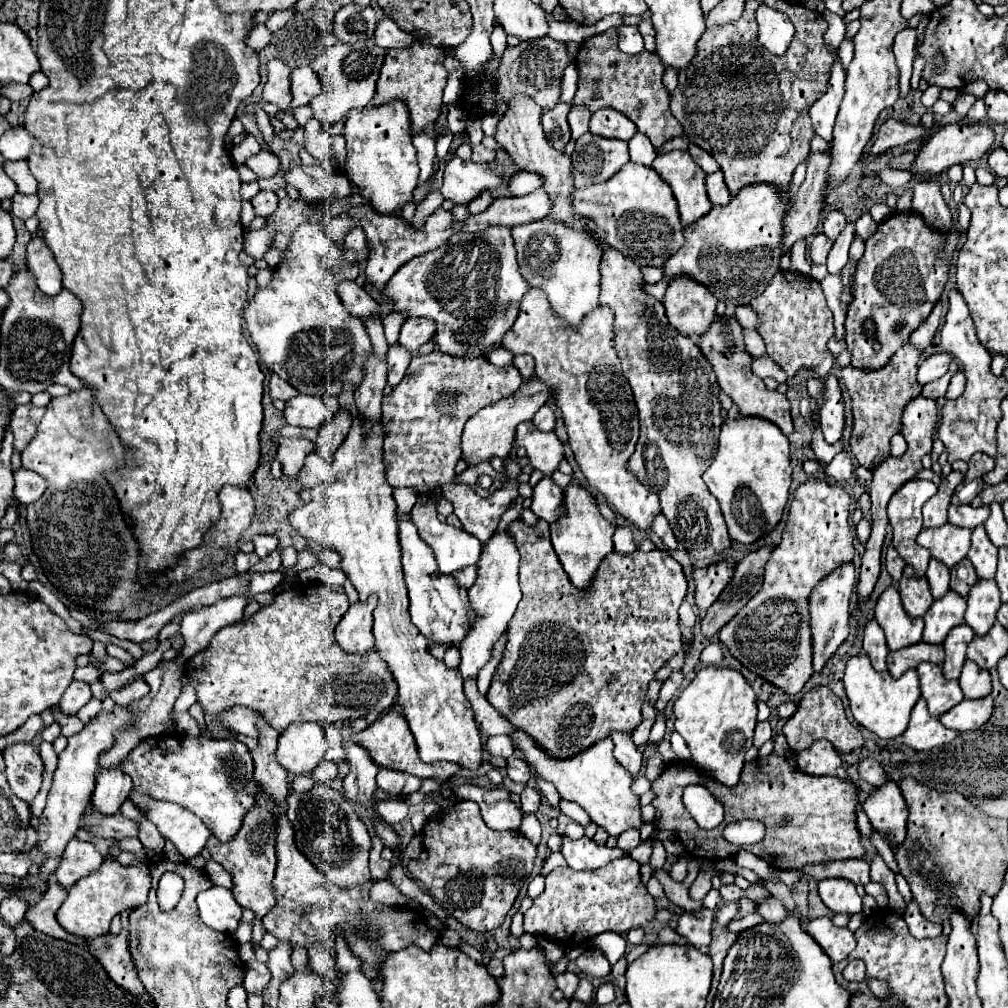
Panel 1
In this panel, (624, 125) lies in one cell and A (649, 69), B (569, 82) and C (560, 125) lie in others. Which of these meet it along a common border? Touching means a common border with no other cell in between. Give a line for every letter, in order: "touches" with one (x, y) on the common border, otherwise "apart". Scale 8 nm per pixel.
A: touches (621, 112)
B: apart
C: apart

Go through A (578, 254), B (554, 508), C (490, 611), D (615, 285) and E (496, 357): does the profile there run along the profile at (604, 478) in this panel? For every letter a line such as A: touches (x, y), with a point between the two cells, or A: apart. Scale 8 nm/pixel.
A: touches (558, 314)
B: apart
C: apart
D: touches (636, 409)
E: touches (508, 349)

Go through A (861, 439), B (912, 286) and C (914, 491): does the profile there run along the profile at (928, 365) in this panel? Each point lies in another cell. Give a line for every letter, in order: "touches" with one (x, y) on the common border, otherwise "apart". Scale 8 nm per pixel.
A: touches (916, 375)
B: apart
C: apart

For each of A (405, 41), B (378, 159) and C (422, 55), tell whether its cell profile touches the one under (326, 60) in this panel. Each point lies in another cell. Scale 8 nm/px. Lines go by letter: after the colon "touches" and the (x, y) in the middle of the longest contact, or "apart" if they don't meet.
A: touches (379, 45)
B: touches (356, 109)
C: touches (378, 76)

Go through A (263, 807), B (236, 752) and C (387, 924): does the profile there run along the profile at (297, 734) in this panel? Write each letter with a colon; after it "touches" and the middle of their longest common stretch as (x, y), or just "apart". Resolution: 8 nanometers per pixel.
A: apart
B: apart
C: touches (276, 758)

